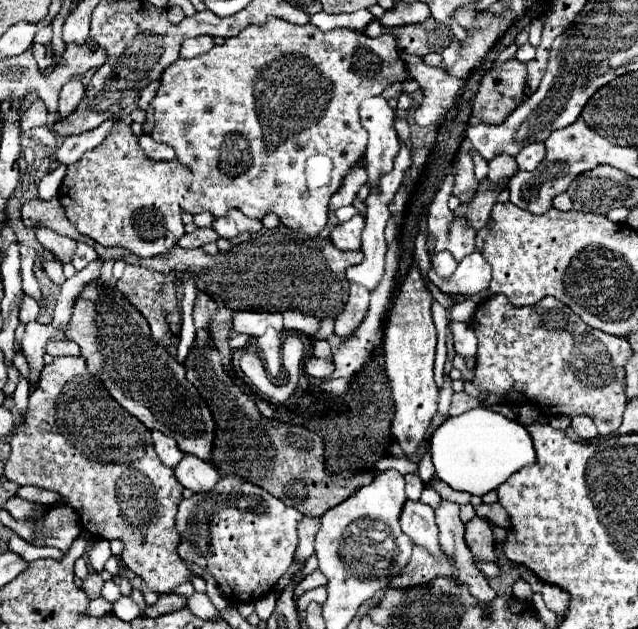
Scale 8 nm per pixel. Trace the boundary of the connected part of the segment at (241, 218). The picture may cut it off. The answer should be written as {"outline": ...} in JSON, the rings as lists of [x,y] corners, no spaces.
{"outline":[[[229,211],[227,217],[219,217],[213,223],[213,229],[225,237],[225,239],[233,239],[235,235],[247,231],[247,233],[257,233],[263,229],[263,223],[257,219],[249,219],[245,217],[241,211]]]}

